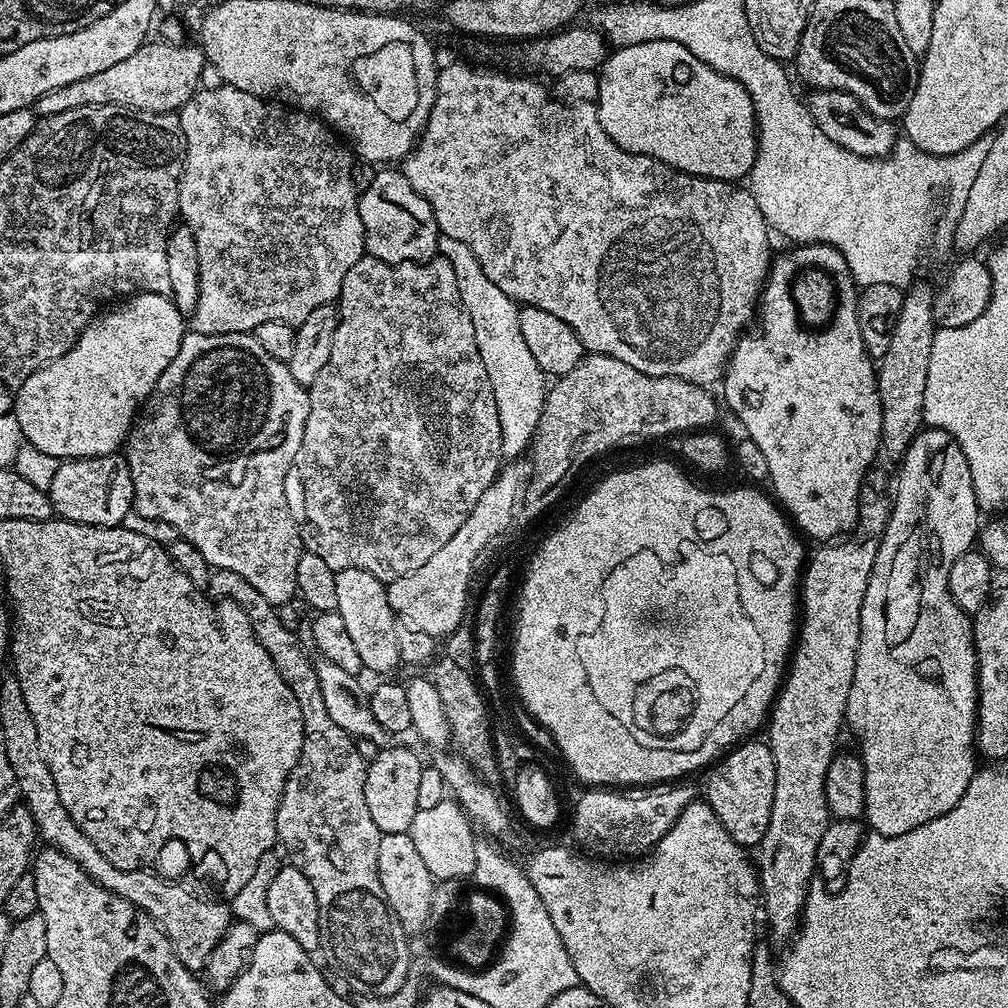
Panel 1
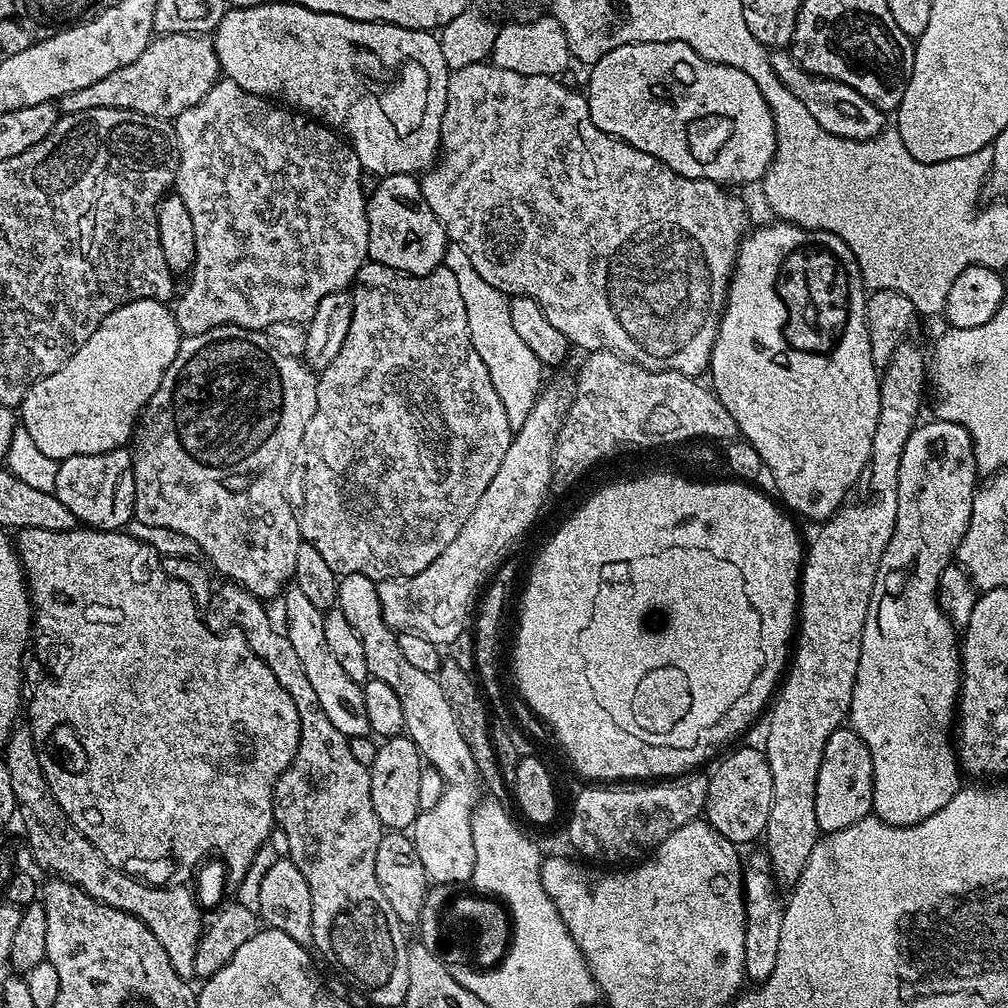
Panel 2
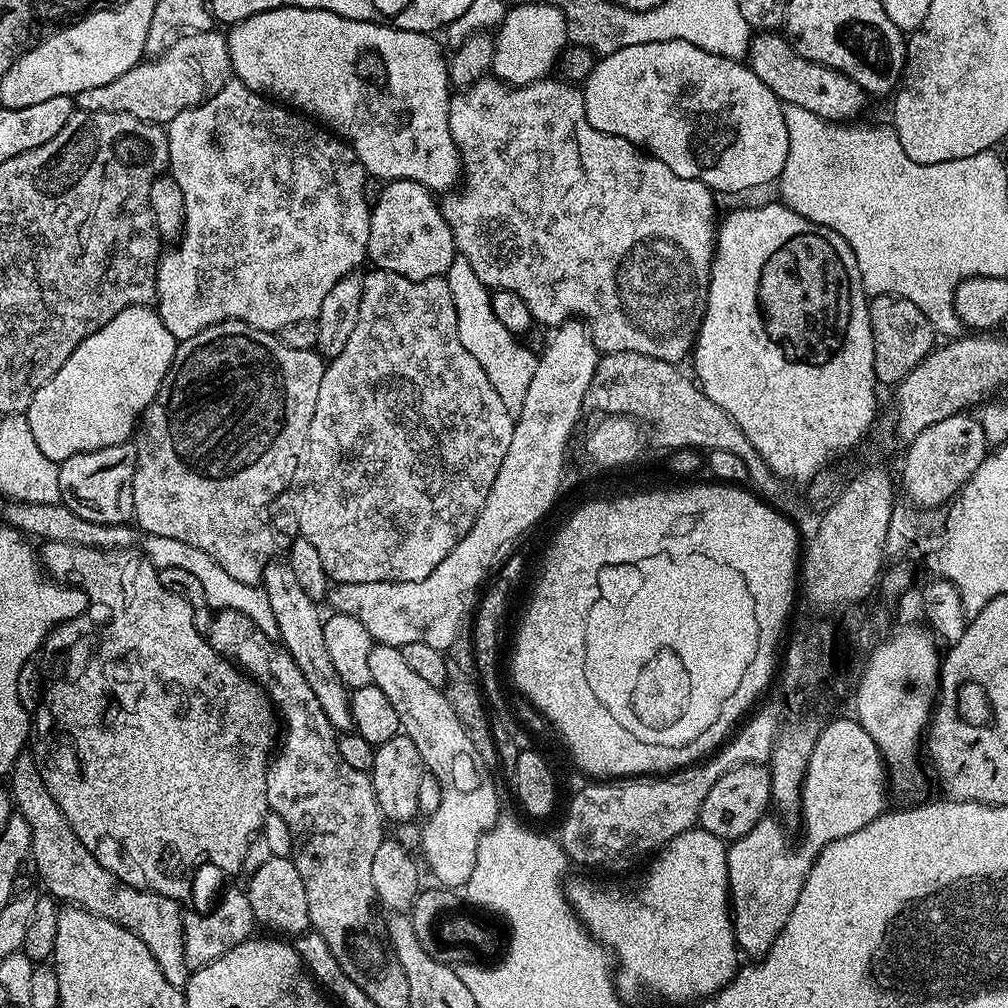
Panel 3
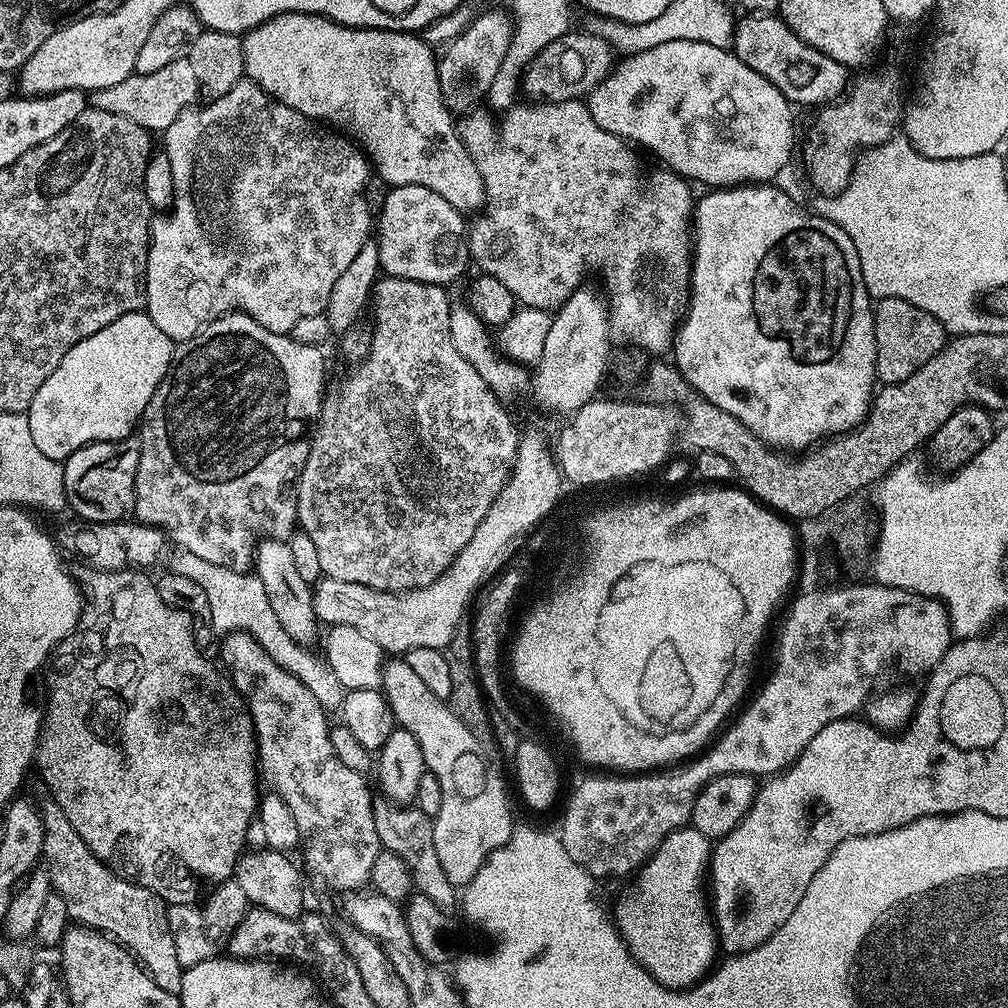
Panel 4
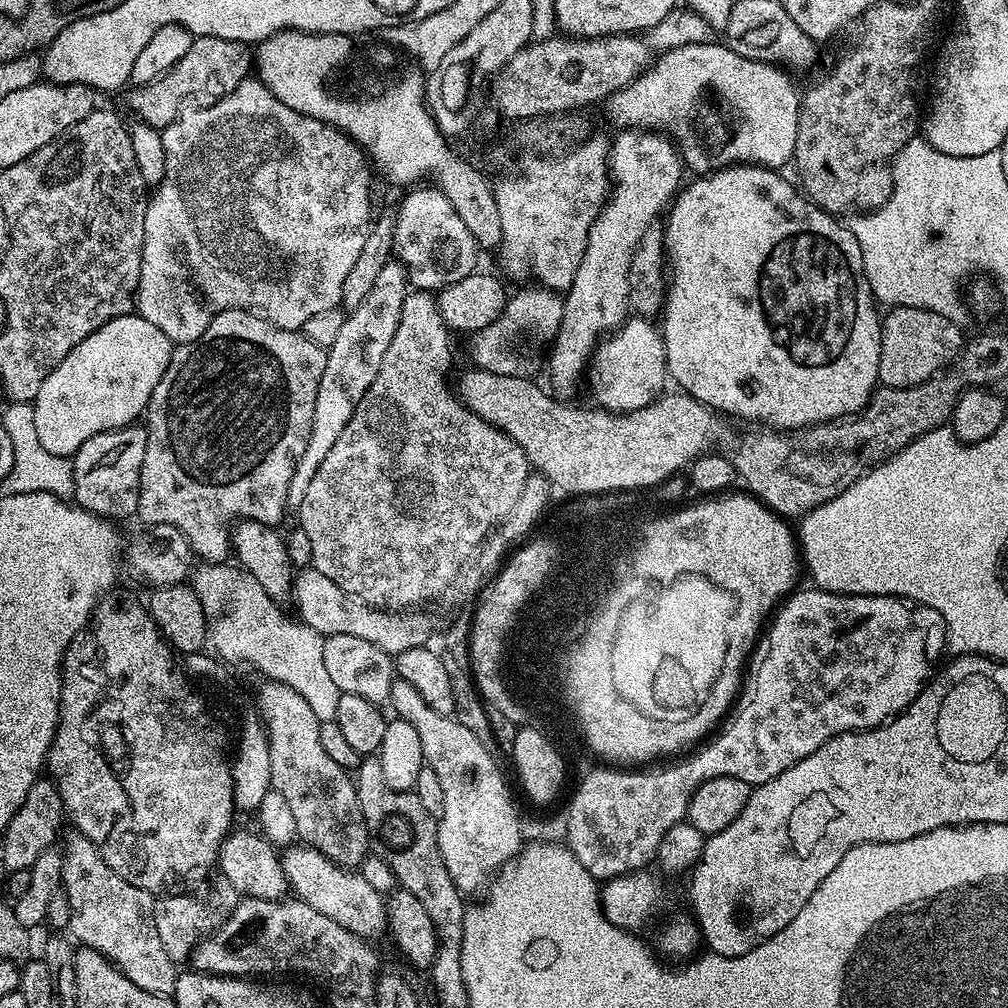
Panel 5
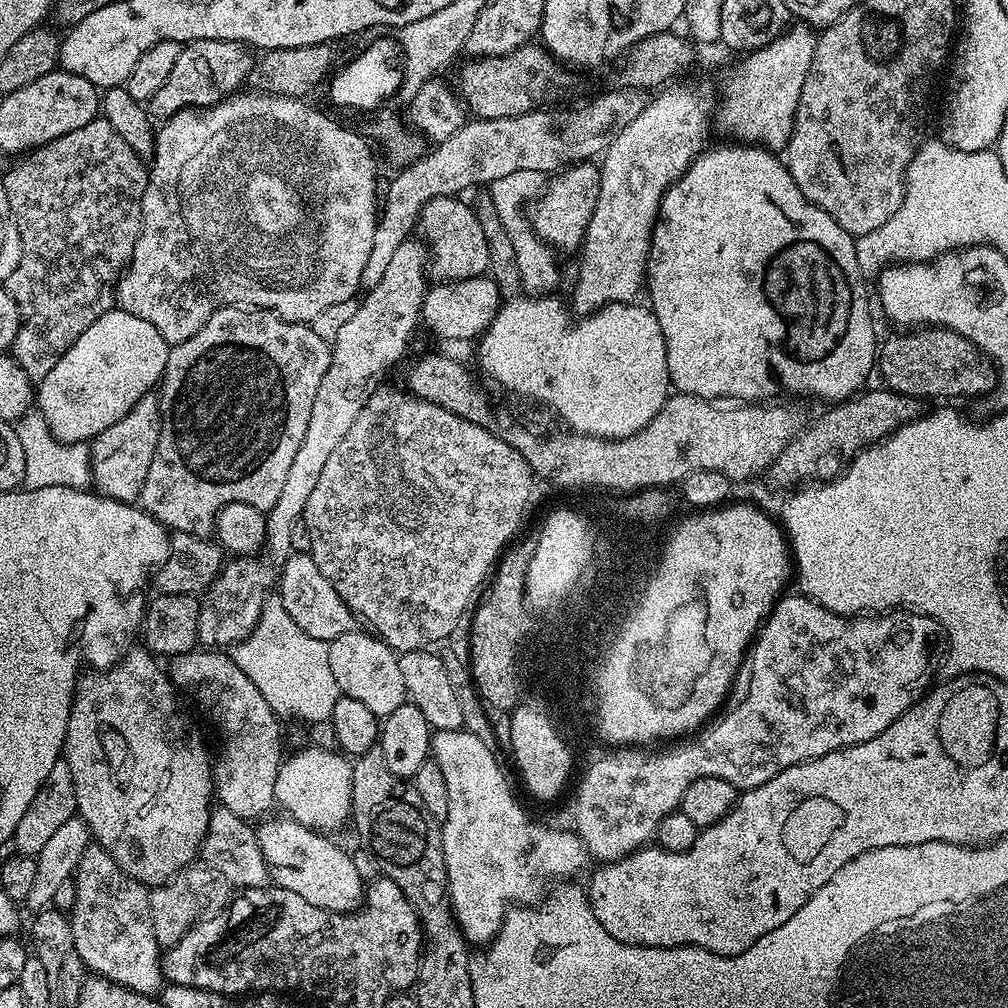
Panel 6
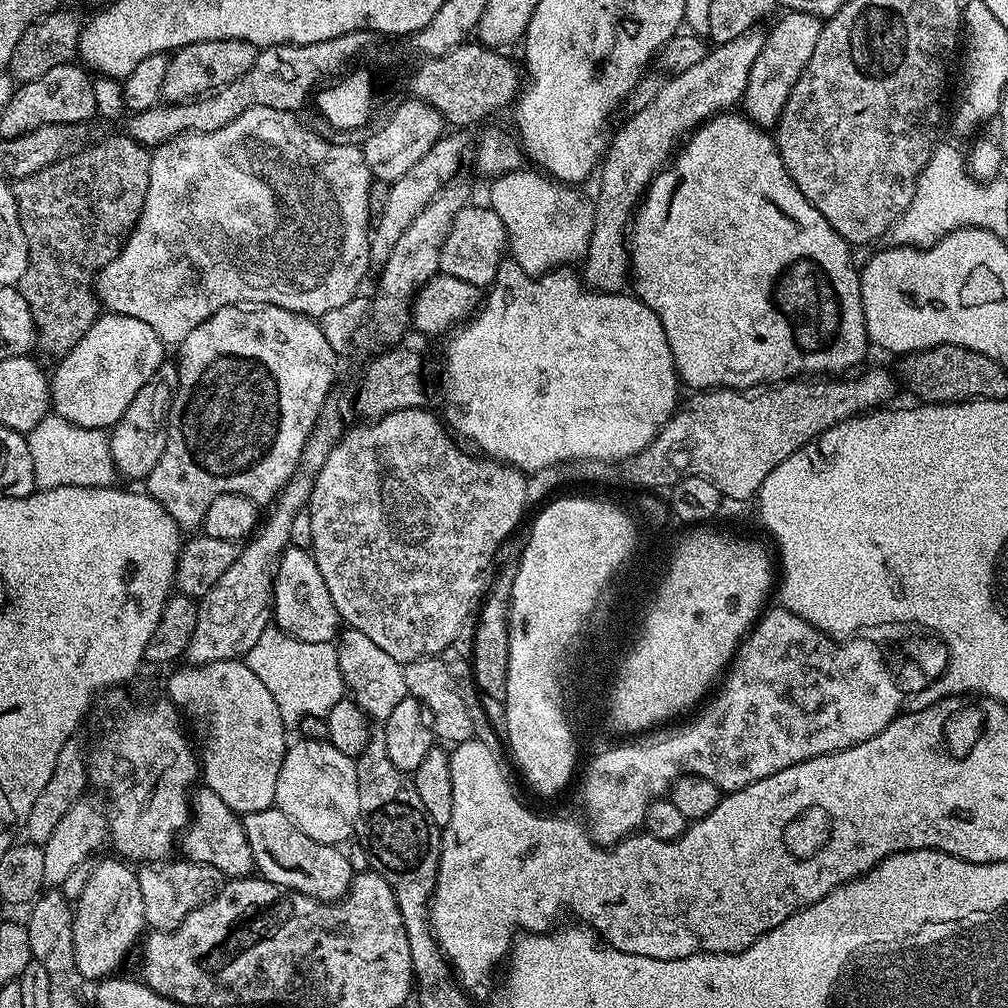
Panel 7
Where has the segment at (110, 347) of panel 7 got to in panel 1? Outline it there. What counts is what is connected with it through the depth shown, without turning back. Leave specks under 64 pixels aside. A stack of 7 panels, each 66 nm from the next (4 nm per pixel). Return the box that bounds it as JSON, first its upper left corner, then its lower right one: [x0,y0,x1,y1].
[14,292,186,461]

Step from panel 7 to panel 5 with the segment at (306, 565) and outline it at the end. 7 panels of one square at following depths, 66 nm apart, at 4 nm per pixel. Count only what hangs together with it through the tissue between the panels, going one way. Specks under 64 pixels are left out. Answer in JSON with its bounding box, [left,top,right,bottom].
[294,567,432,654]

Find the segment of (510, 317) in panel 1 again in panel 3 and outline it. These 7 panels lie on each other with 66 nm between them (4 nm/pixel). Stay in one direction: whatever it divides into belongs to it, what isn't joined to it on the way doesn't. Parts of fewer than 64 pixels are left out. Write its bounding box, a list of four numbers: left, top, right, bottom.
[446,255,537,414]

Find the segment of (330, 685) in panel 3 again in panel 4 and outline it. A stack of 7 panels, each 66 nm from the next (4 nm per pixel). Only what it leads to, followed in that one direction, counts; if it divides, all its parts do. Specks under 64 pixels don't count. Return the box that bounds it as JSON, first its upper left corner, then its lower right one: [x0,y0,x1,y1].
[254,540,322,646]

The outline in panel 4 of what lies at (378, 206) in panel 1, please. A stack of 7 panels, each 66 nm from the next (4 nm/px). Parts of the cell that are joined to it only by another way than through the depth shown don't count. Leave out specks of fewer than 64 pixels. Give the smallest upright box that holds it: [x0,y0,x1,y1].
[374,186,470,284]

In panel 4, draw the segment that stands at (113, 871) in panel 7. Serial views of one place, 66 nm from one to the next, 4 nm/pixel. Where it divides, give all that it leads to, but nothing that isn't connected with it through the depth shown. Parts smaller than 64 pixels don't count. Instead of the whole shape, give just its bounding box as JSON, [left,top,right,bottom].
[40,798,184,993]

